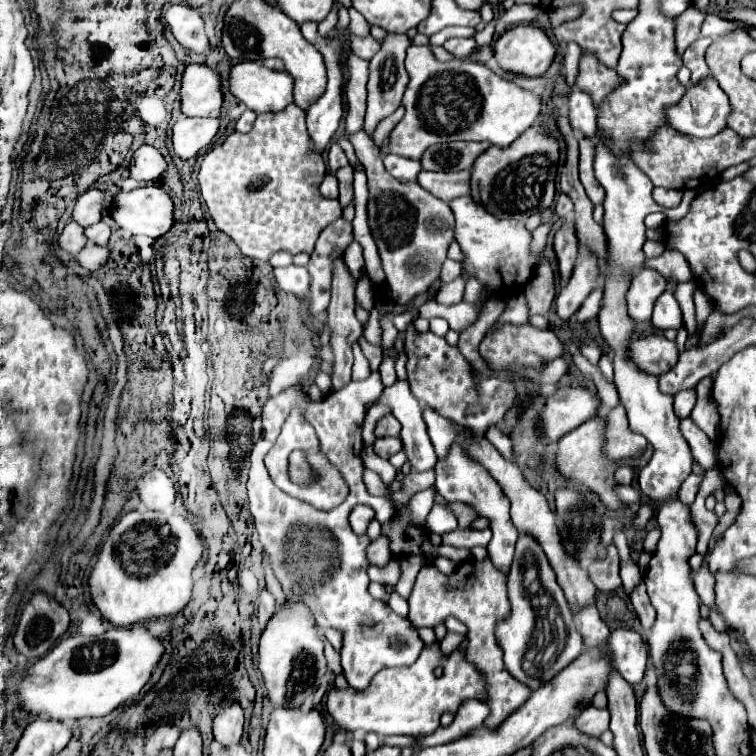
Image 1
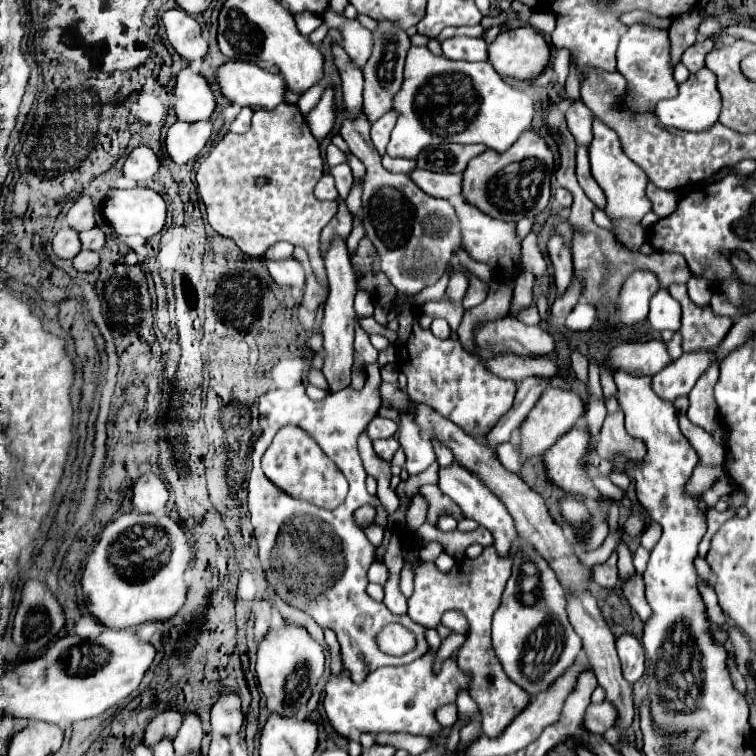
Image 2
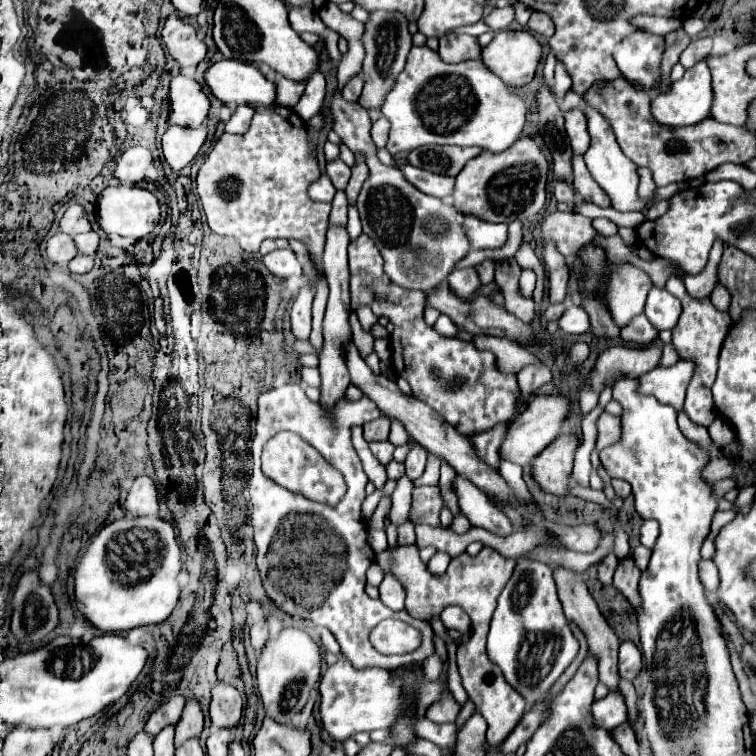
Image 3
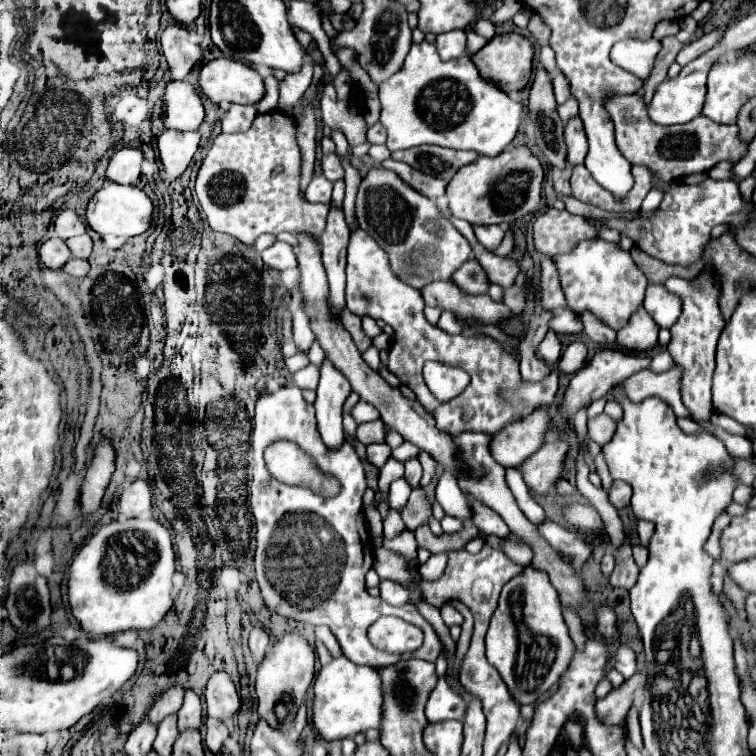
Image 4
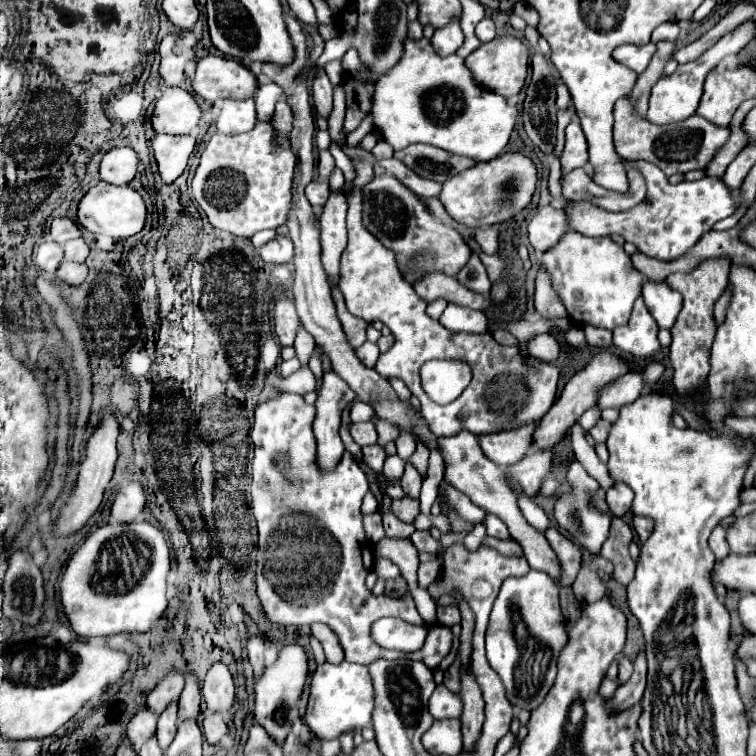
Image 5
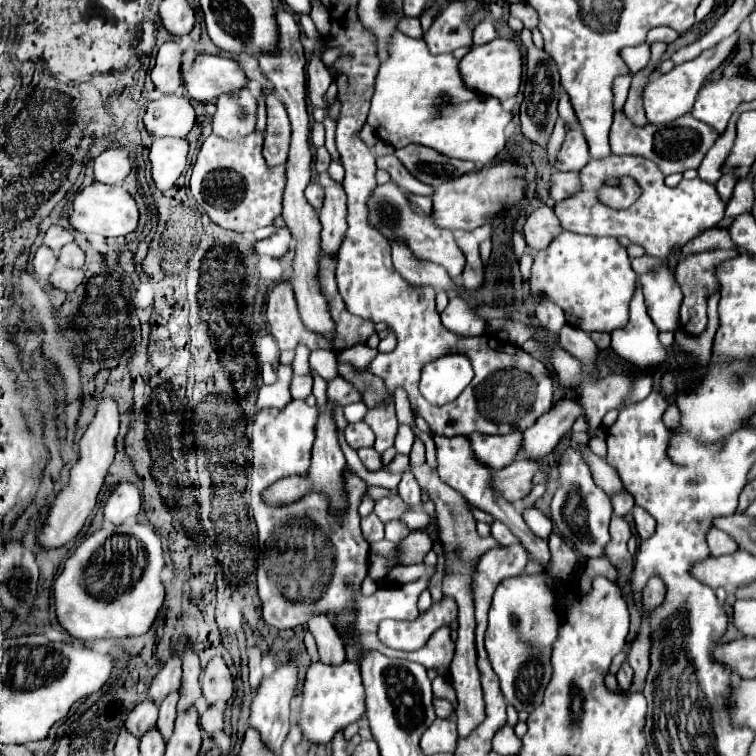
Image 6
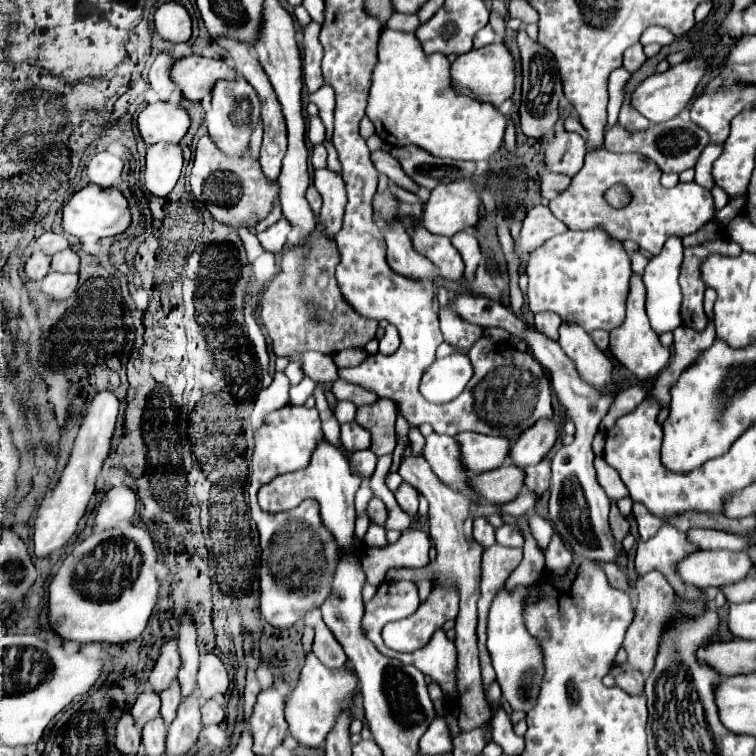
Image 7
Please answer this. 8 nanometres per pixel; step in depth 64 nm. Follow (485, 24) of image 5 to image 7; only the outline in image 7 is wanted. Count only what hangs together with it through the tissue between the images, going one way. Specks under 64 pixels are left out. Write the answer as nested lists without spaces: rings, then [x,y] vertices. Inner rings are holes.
[[[486,24],[480,32],[476,32],[476,36],[474,36],[474,48],[482,48],[482,46],[492,44],[492,42],[496,42],[496,34],[494,34],[492,26]]]

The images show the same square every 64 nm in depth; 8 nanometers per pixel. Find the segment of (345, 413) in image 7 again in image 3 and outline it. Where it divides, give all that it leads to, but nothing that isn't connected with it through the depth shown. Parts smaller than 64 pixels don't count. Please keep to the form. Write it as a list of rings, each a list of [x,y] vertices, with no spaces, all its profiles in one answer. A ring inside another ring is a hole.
[[[288,384],[282,388],[272,388],[258,398],[256,416],[256,436],[252,438],[252,476],[248,478],[248,500],[252,506],[252,526],[254,542],[258,548],[256,562],[268,596],[276,606],[288,614],[298,614],[310,618],[316,626],[326,626],[336,636],[342,656],[354,668],[400,668],[410,662],[422,662],[434,654],[432,626],[428,622],[412,618],[406,610],[392,612],[380,600],[372,600],[366,592],[366,570],[373,563],[375,553],[366,540],[366,526],[360,522],[360,506],[366,498],[364,486],[368,482],[362,462],[352,446],[352,428],[364,426],[378,418],[382,412],[368,398],[346,400],[340,398],[332,408],[314,404],[308,400],[300,384]],[[282,430],[294,430],[306,442],[310,442],[334,468],[338,468],[348,484],[346,496],[338,506],[326,506],[306,500],[302,494],[292,494],[278,486],[260,470],[260,454],[264,444]],[[398,618],[408,622],[421,634],[420,648],[404,656],[382,656],[374,650],[370,642],[372,628],[386,620]]]

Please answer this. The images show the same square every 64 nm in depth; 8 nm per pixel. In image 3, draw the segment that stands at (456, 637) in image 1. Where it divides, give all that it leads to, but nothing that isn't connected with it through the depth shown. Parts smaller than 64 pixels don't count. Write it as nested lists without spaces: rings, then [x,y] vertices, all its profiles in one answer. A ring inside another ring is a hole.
[[[432,654],[428,660],[424,660],[422,662],[424,666],[422,666],[422,670],[424,670],[424,676],[428,678],[428,680],[438,680],[438,676],[442,674],[442,670],[444,670],[444,662],[442,662],[442,658],[438,656],[438,654]]]

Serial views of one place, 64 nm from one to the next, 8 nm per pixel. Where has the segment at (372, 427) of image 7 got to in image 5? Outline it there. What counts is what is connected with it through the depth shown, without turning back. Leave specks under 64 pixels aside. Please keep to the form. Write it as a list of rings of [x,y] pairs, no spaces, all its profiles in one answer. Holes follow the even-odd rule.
[[[374,418],[374,424],[376,424],[376,430],[378,430],[378,444],[386,444],[386,442],[390,442],[390,440],[394,440],[400,432],[398,432],[398,428],[394,426],[394,424],[388,424],[386,420],[378,420],[378,418]]]

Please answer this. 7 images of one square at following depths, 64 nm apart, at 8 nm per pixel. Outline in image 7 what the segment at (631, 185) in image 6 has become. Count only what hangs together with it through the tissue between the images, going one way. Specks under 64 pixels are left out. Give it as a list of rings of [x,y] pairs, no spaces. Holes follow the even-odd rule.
[[[616,184],[606,192],[606,200],[608,200],[608,204],[614,204],[614,208],[624,208],[628,204],[630,196],[628,196],[628,190],[624,188],[624,184]]]

